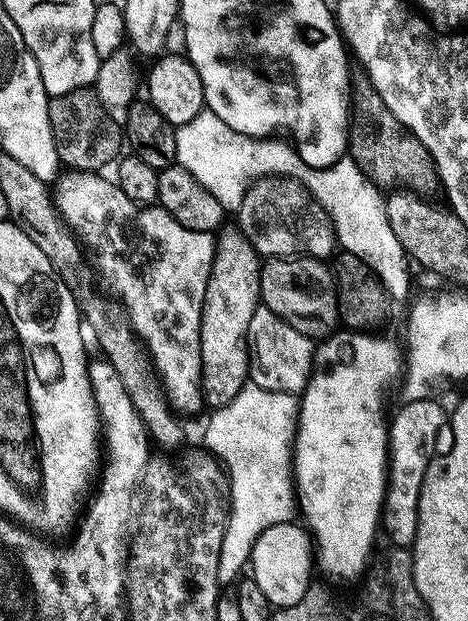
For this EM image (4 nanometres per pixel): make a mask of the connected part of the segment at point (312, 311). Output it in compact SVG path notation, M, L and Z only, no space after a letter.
M296 255L264 260L259 270L259 295L265 308L312 339L326 339L341 325L339 290L332 270L323 265L326 264L322 260Z

